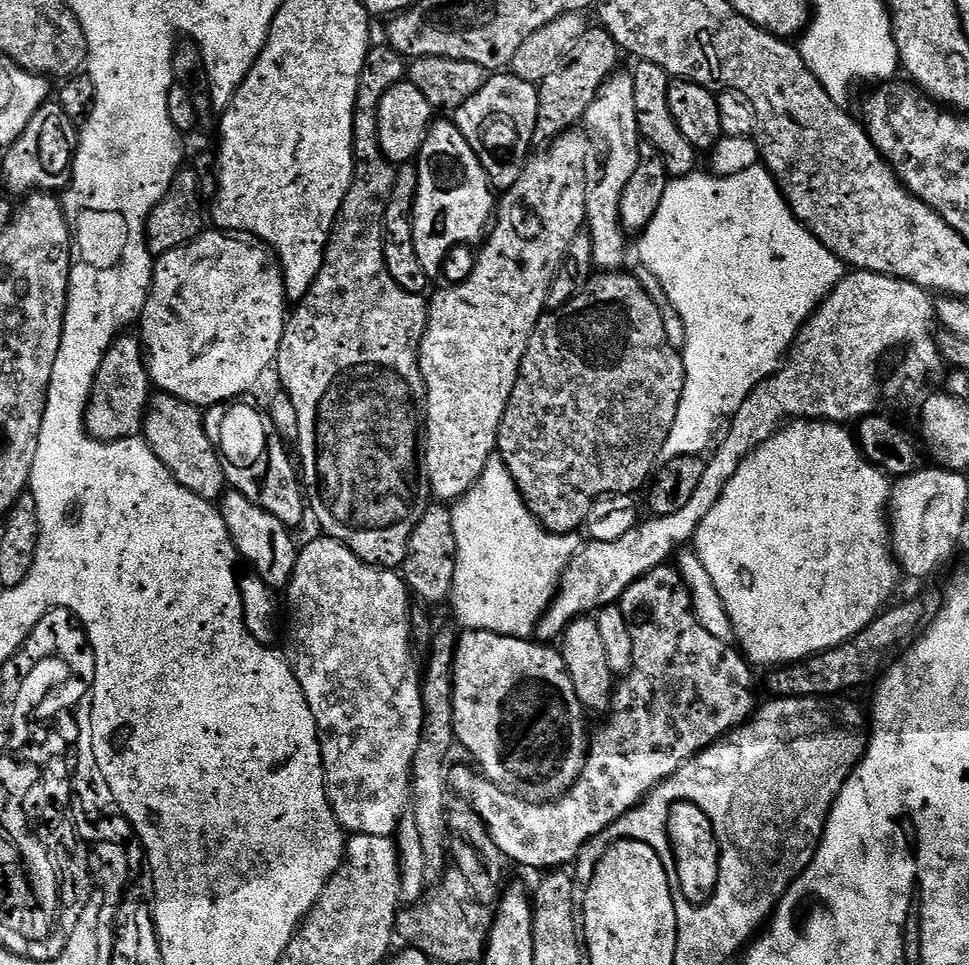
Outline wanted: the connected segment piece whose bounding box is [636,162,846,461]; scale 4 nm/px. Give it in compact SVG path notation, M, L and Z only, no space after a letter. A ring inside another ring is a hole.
M756 163L752 168L743 170L740 174L734 174L732 177L722 177L715 174L698 175L691 174L669 179L666 190L662 194L662 202L658 202L654 218L647 224L643 232L639 233L640 245L636 248L641 262L644 263L645 270L660 283L660 288L664 291L669 306L676 311L676 316L680 319L681 326L684 327L684 348L682 344L684 389L682 390L682 398L678 402L678 414L674 418L674 426L660 451L661 457L665 461L683 456L700 456L704 454L704 451L707 453L713 447L714 441L721 435L722 429L731 421L734 413L742 406L742 402L746 402L746 398L750 398L750 394L759 384L763 384L769 376L775 376L780 371L786 357L791 353L796 343L796 336L799 334L800 328L808 323L812 313L823 304L837 282L844 279L846 275L844 261L837 258L792 213L790 206L784 201L783 194L780 193L776 179L768 173L768 169L764 167L763 163Z

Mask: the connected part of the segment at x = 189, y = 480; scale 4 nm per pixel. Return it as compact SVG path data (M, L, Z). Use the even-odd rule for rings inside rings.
M168 392L153 395L150 407L144 413L143 439L148 441L154 453L170 470L172 477L186 490L202 498L216 502L226 491L224 471L220 465L220 455L210 442L204 429L205 413L195 404L187 404Z

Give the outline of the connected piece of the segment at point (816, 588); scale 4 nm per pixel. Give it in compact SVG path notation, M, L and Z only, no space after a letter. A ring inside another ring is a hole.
M798 420L781 428L774 438L744 457L734 478L730 478L718 502L710 510L710 514L706 514L706 522L698 526L694 537L694 551L700 557L706 574L710 574L726 606L726 614L730 616L730 622L736 631L739 649L753 665L791 666L848 643L872 625L872 621L885 611L889 603L887 600L896 592L901 569L890 547L890 501L894 484L888 473L867 459L857 437L852 437L848 431L847 427L830 424L827 420Z

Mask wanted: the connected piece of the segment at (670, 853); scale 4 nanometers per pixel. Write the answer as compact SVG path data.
M673 801L666 820L667 847L663 864L672 875L677 893L691 904L704 904L716 888L720 872L720 850L709 816L692 802Z

